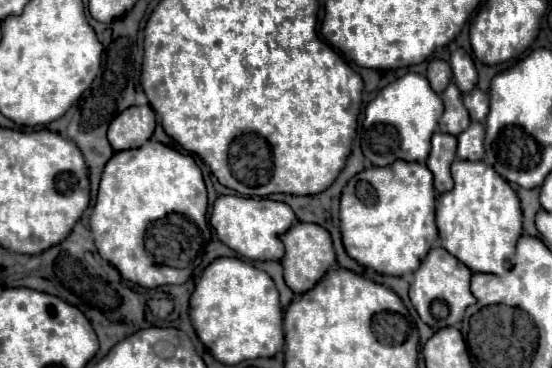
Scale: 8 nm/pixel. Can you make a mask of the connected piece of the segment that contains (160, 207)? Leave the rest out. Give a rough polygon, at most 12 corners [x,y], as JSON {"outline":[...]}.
{"outline":[[150,138],[106,162],[90,228],[144,288],[210,240],[194,158]]}

